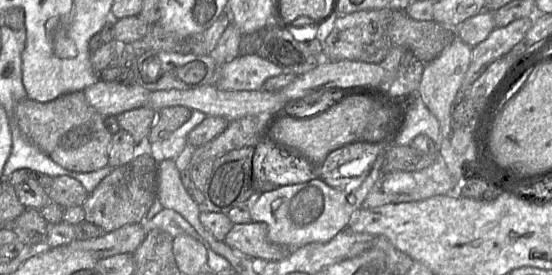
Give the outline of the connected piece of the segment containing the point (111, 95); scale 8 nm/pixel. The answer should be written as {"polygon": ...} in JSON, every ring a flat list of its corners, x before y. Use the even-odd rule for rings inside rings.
{"polygon":[[98,80,84,90,87,102,103,117,118,116,149,103,151,91,138,85]]}

